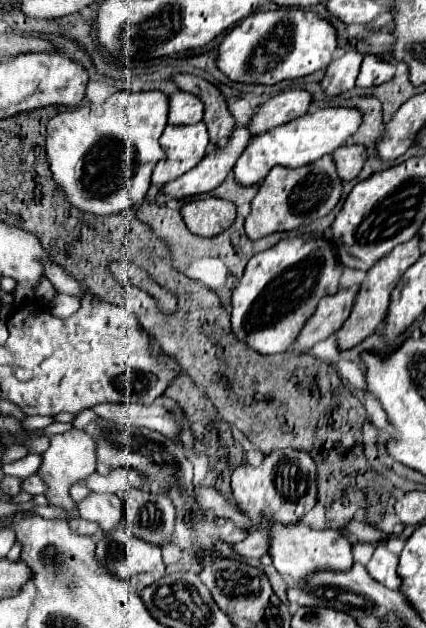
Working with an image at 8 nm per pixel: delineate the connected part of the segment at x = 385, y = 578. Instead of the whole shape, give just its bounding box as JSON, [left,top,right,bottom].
[367,545,401,589]

